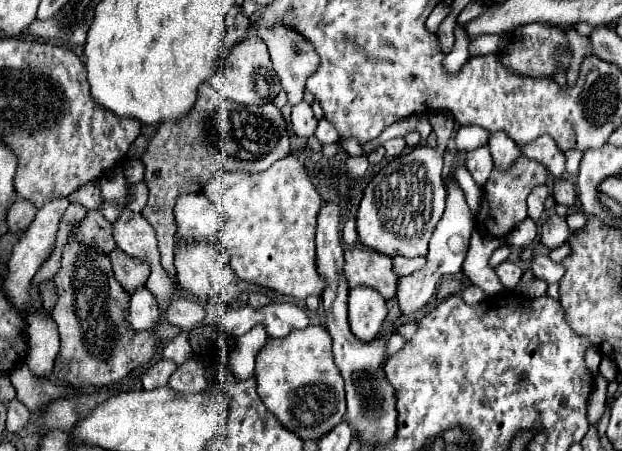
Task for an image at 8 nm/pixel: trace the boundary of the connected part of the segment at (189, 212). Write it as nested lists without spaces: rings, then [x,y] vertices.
[[[203,194],[179,196],[175,206],[177,232],[183,238],[203,240],[219,230],[217,218],[213,214],[213,204]]]

